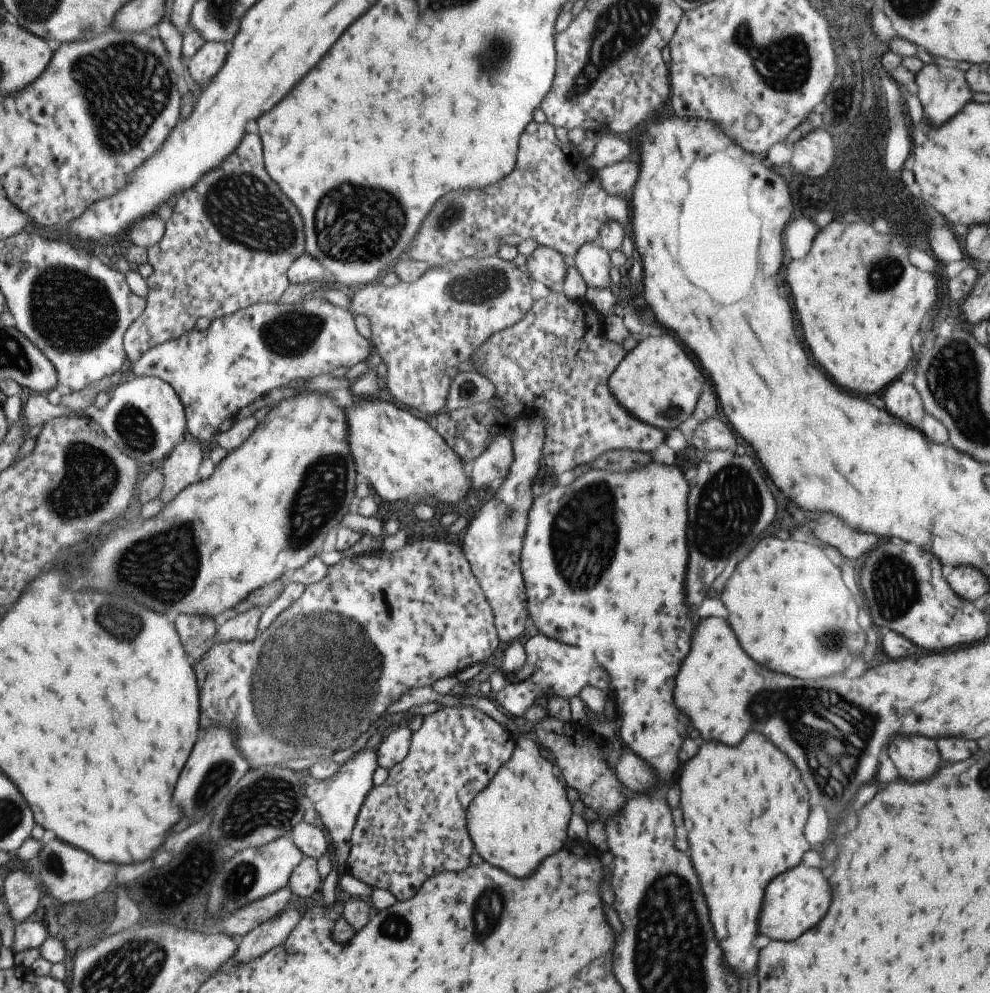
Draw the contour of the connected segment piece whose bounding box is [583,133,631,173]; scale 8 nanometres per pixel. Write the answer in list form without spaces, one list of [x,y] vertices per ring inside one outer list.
[[[605,133],[598,136],[593,152],[583,157],[583,161],[595,173],[602,167],[611,166],[630,154],[629,144],[625,144],[623,139],[614,137],[611,133]]]

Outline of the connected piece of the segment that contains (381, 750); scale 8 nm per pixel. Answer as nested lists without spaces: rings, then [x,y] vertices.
[[[399,727],[382,739],[376,749],[378,767],[389,770],[395,766],[395,763],[405,758],[411,733],[407,727]]]

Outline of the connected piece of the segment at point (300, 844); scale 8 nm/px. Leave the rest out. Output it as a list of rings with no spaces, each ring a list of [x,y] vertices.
[[[301,820],[289,830],[288,835],[303,857],[318,859],[321,854],[329,850],[325,830],[319,830],[313,824]]]

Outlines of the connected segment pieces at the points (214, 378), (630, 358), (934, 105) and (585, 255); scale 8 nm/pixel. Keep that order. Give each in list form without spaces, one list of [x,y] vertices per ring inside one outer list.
[[[317,292],[300,302],[257,303],[237,310],[231,316],[215,317],[205,330],[189,329],[180,337],[148,348],[130,363],[129,377],[157,377],[175,391],[184,406],[186,432],[198,442],[209,440],[221,422],[233,418],[240,408],[259,397],[273,393],[273,388],[286,387],[294,379],[309,380],[321,374],[349,368],[371,354],[367,341],[357,333],[354,317],[345,309],[330,304]]]
[[[669,334],[648,335],[639,340],[607,378],[607,388],[615,402],[623,406],[625,414],[664,432],[677,429],[685,418],[691,416],[701,386],[703,376],[699,368]]]
[[[925,64],[913,78],[917,84],[917,100],[923,108],[923,112],[929,116],[933,126],[939,126],[947,122],[957,110],[961,110],[967,102],[972,100],[972,92],[965,86],[963,72],[955,66],[939,66],[939,64]]]
[[[597,241],[583,244],[570,262],[587,288],[609,289],[610,254]]]

